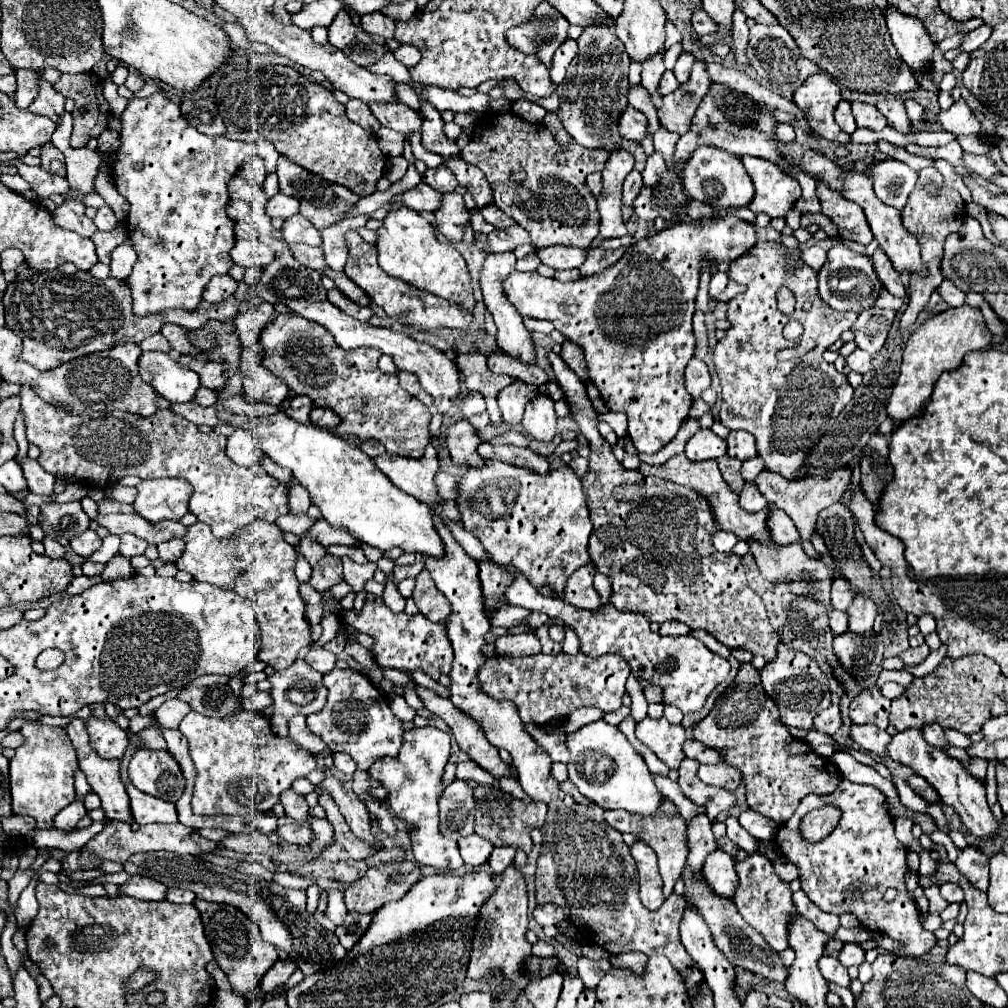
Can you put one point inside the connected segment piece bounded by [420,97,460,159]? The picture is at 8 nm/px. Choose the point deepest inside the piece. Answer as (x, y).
(433, 139)

